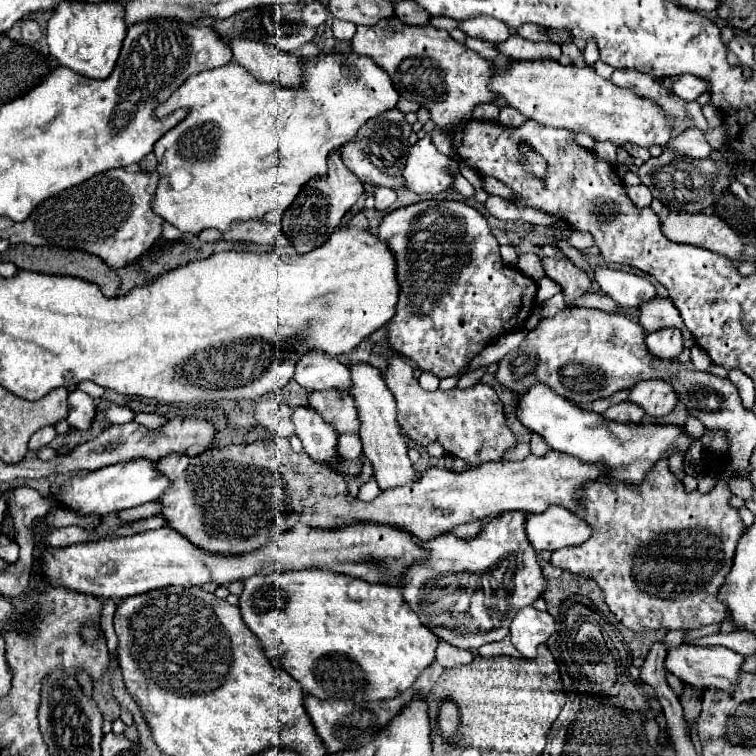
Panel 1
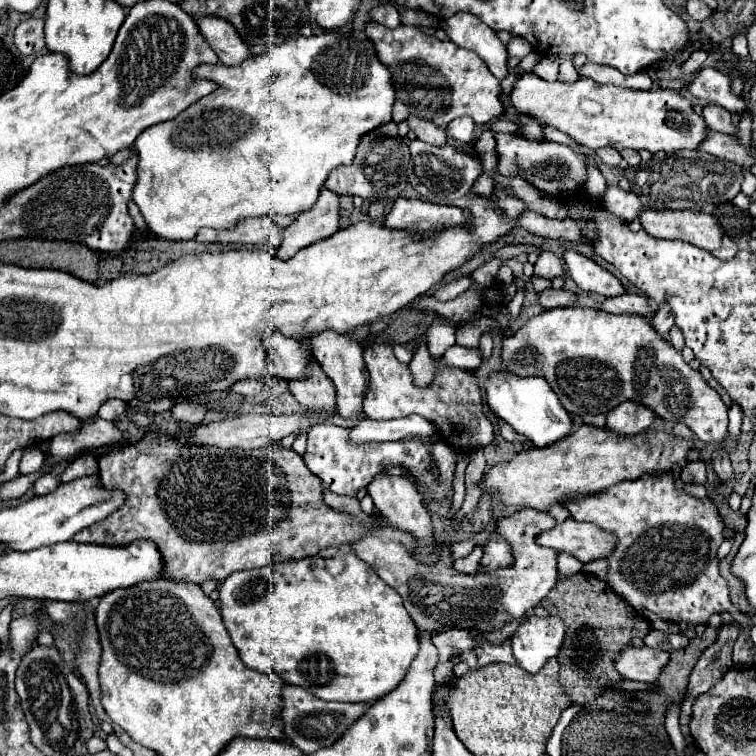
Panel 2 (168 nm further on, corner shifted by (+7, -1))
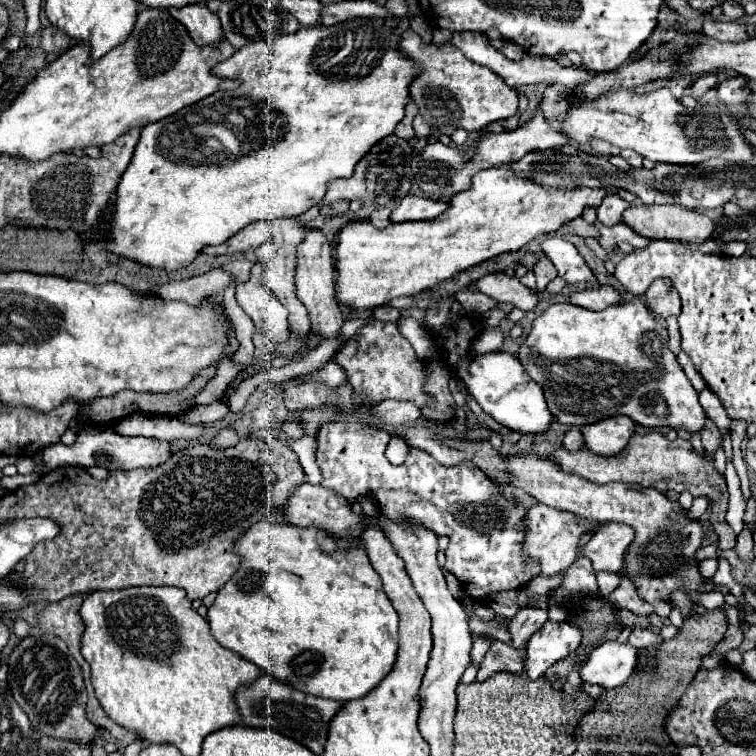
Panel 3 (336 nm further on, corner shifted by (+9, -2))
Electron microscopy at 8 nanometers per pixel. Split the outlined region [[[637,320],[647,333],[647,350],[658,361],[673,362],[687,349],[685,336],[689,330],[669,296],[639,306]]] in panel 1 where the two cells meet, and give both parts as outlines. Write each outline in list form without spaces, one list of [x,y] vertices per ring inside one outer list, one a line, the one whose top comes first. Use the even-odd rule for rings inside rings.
[[[669,296],[656,298],[653,302],[639,306],[637,320],[643,326],[645,333],[665,329],[678,329],[685,337],[687,332],[689,332],[684,325],[678,307],[674,304],[674,299]]]
[[[678,329],[647,333],[645,346],[653,358],[665,362],[673,362],[687,349],[685,337]]]

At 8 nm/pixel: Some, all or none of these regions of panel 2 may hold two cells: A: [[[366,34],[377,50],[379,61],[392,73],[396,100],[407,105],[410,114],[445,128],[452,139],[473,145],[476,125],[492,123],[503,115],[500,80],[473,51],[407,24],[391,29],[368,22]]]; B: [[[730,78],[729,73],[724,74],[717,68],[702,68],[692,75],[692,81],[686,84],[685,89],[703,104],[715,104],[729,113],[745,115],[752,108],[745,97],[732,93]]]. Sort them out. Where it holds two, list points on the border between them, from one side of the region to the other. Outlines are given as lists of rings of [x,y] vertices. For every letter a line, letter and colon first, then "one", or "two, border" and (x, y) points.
A: two, border (476, 124), (469, 117), (463, 115), (455, 118), (446, 128)
B: one

